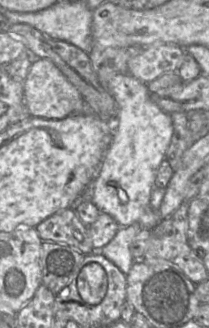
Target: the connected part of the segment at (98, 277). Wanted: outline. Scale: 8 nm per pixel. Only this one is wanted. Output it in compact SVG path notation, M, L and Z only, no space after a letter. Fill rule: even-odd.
M98 263L85 266L77 280L77 289L81 298L89 305L99 304L105 297L108 277Z

